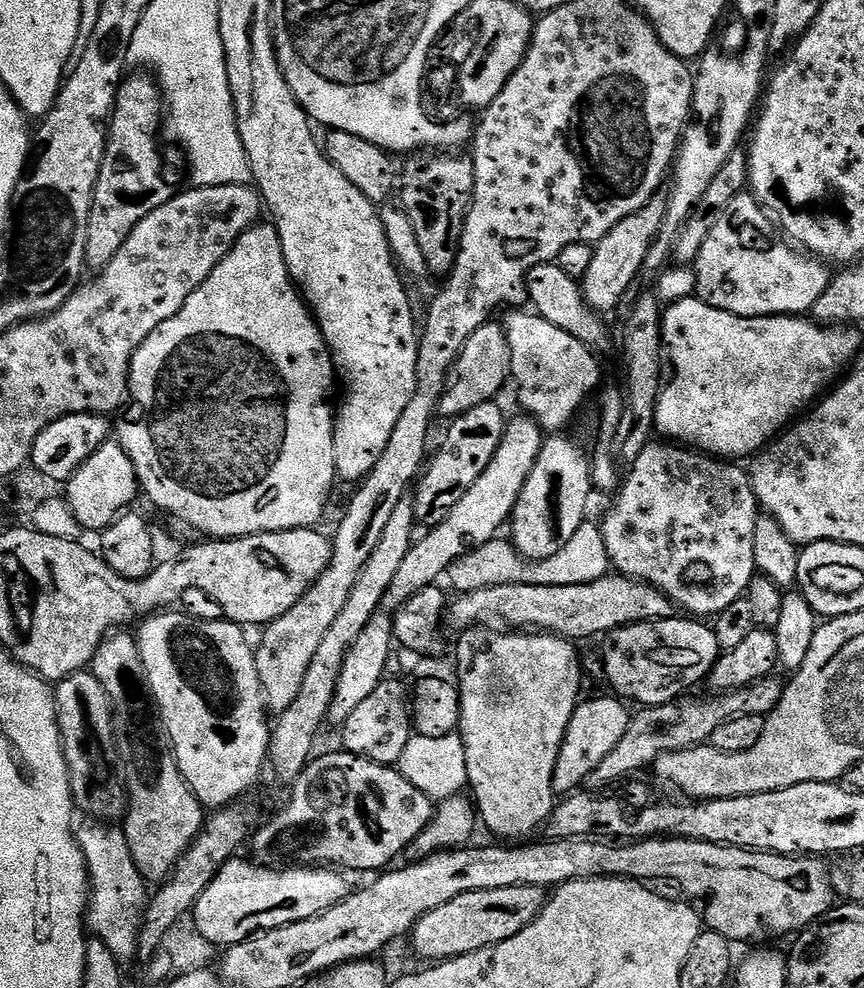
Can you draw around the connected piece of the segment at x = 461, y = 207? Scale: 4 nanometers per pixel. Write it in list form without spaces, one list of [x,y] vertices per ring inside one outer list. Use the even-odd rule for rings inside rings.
[[[419,152],[415,153],[414,155],[411,155],[410,157],[407,157],[405,160],[407,160],[404,168],[402,166],[402,171],[400,174],[400,195],[402,194],[402,197],[400,197],[400,203],[404,207],[405,211],[409,214],[409,218],[412,222],[412,226],[414,226],[414,232],[416,232],[416,239],[420,245],[420,249],[422,251],[422,254],[424,255],[424,260],[426,260],[426,264],[428,266],[428,271],[431,275],[442,275],[446,276],[451,273],[451,270],[453,267],[455,267],[457,262],[457,254],[460,250],[460,244],[461,244],[461,236],[462,236],[462,230],[465,226],[465,218],[468,216],[468,208],[472,202],[472,196],[473,196],[473,186],[474,186],[474,168],[473,168],[473,162],[471,160],[471,157],[468,157],[467,155],[460,156],[464,154],[447,154],[444,152]]]

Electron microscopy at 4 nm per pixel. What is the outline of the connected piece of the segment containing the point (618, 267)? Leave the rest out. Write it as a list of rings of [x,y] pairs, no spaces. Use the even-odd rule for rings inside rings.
[[[658,194],[642,210],[632,216],[622,218],[606,238],[602,238],[592,249],[590,270],[586,270],[582,281],[584,300],[591,308],[601,314],[607,314],[611,308],[620,304],[620,299],[628,292],[628,287],[636,280],[636,275],[644,272],[646,254],[650,254],[650,246],[662,230],[662,222],[666,218],[668,197]]]

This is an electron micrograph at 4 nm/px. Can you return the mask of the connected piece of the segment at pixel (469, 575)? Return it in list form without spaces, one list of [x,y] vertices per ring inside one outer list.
[[[584,521],[566,546],[549,559],[527,560],[509,539],[491,540],[484,543],[482,547],[468,552],[462,558],[456,559],[447,570],[446,580],[449,580],[456,588],[455,591],[460,594],[498,585],[566,586],[597,581],[598,578],[609,573],[611,560],[606,550],[603,531],[597,523],[595,525],[593,522]]]

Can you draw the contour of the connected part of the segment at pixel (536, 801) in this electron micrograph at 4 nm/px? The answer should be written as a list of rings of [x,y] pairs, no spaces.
[[[477,626],[459,633],[456,644],[456,668],[460,671],[458,687],[460,691],[461,716],[458,735],[466,750],[467,787],[474,801],[479,819],[496,836],[501,836],[504,842],[520,842],[531,832],[545,827],[551,820],[553,811],[558,803],[552,790],[554,782],[554,766],[558,762],[558,754],[562,750],[562,742],[566,738],[566,730],[570,726],[570,718],[574,714],[577,704],[582,699],[580,683],[584,680],[584,672],[580,669],[580,656],[576,653],[577,645],[573,641],[565,640],[562,636],[554,636],[543,630],[500,630],[496,633],[492,626]]]

